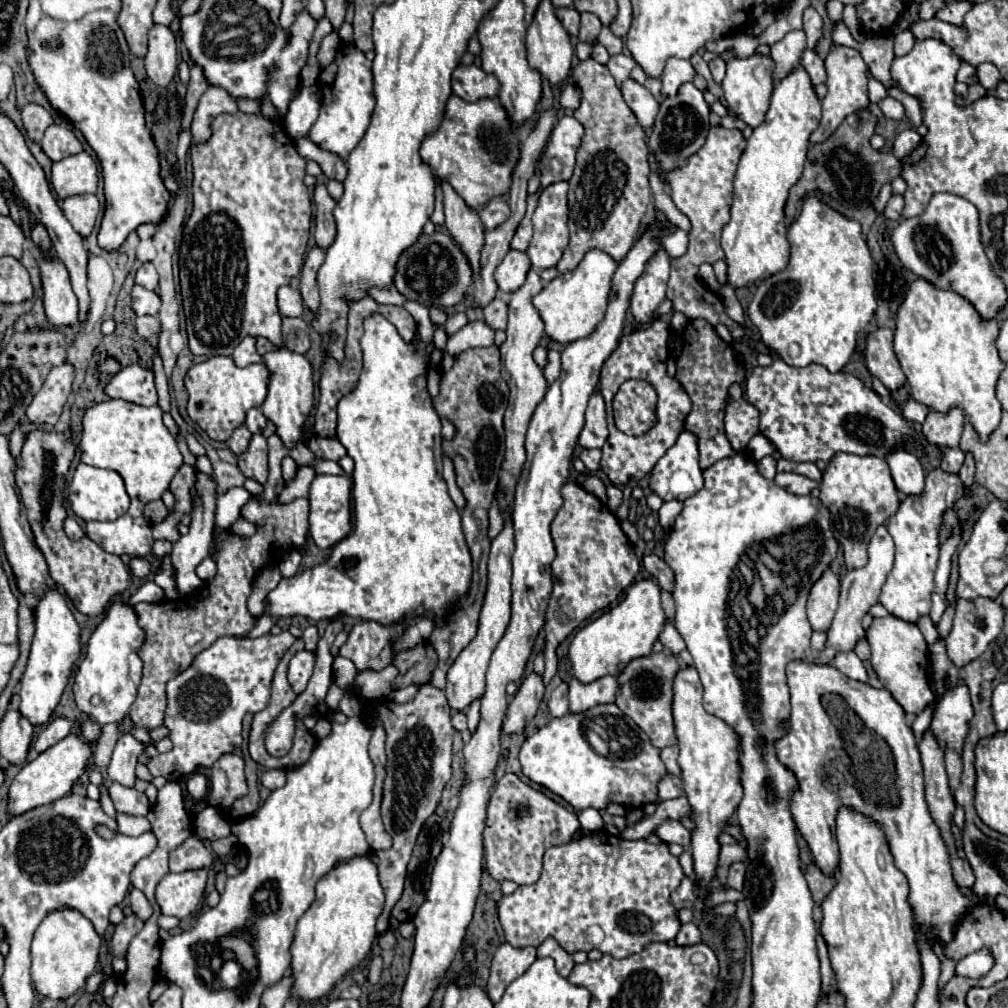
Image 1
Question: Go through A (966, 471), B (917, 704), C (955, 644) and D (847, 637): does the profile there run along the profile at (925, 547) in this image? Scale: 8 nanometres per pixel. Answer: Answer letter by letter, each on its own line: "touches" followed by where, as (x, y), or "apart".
A: touches (961, 481)
B: touches (902, 619)
C: apart
D: touches (893, 562)

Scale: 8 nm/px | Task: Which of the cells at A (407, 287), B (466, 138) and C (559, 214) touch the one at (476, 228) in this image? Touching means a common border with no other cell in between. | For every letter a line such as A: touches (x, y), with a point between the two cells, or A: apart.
A: touches (460, 250)
B: touches (460, 196)
C: apart

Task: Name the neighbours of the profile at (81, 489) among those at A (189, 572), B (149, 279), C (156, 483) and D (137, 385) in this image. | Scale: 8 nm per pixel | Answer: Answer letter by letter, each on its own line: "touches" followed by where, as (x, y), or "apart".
A: apart
B: apart
C: touches (115, 471)
D: apart

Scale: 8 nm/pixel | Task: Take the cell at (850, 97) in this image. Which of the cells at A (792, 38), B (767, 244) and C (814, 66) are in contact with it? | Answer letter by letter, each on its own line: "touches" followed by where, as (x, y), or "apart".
A: apart
B: touches (818, 124)
C: touches (825, 71)

